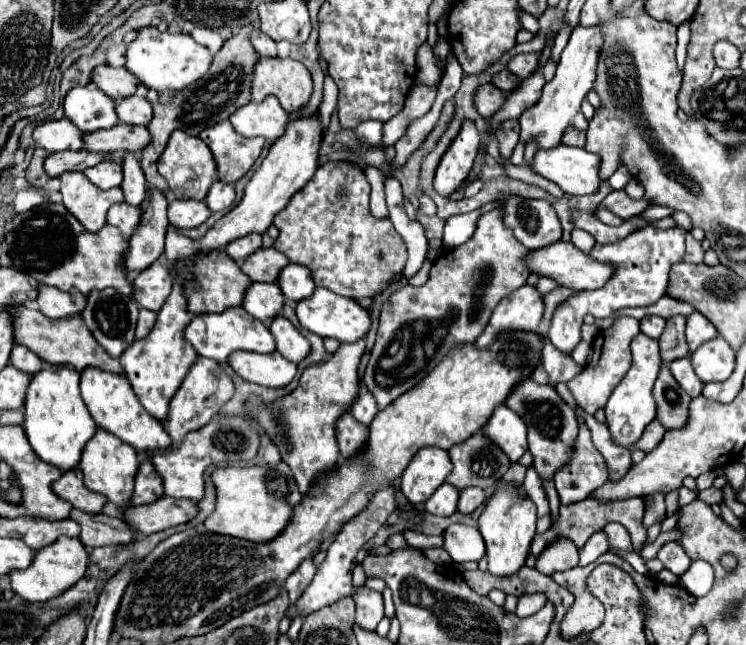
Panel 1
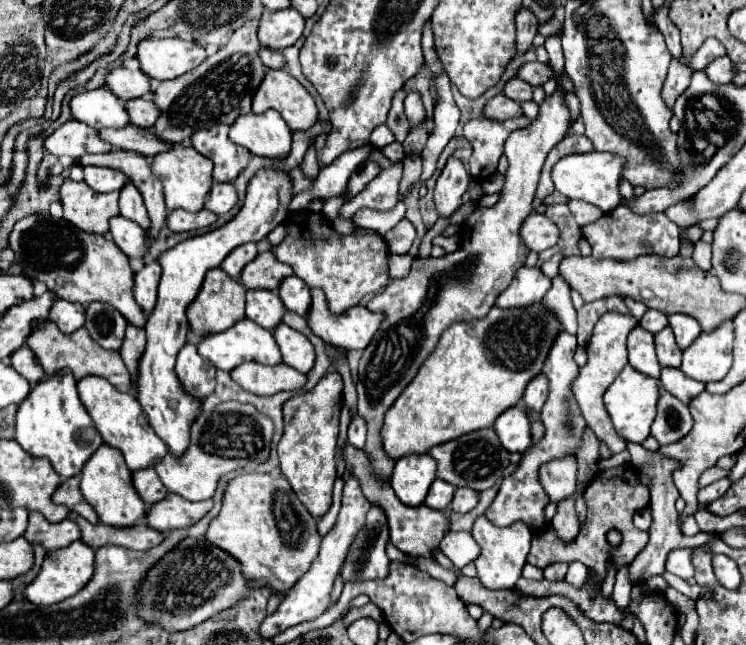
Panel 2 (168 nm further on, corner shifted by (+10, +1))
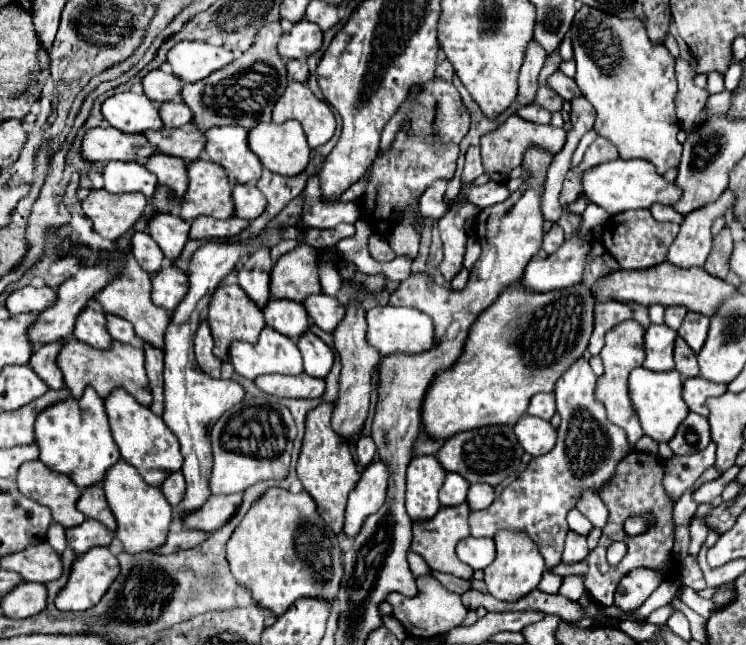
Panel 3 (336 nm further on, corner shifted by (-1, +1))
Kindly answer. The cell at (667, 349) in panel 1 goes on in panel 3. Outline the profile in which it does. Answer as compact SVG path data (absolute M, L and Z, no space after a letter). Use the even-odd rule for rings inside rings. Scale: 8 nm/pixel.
M678 337L676 339L676 349L674 349L674 361L676 361L676 371L684 377L696 377L698 375L698 363L696 363L696 355L692 353L692 349L688 347L688 343Z

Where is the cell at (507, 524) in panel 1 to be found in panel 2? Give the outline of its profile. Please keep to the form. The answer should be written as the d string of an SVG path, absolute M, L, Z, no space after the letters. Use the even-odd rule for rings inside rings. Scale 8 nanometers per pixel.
M479 515L471 529L473 539L481 547L481 555L475 559L477 565L477 577L487 589L513 589L517 579L521 577L521 569L527 561L529 545L531 545L531 529L527 525L509 525L509 527L497 527L487 521L485 515Z

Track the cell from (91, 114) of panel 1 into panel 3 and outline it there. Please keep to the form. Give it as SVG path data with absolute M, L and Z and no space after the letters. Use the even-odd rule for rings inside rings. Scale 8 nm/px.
M116 93L102 105L104 119L124 133L144 133L148 129L162 129L160 105L150 101L144 93Z

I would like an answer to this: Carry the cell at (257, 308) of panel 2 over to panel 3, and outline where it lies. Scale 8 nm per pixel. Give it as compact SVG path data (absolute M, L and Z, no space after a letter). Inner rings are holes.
M270 299L268 305L264 307L264 317L266 325L284 333L290 339L298 339L308 331L308 313L302 303L296 301L280 301L280 299Z

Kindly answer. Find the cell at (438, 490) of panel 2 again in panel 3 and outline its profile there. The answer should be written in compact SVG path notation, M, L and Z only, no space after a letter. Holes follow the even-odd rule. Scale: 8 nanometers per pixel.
M446 473L446 481L440 489L440 503L442 505L460 505L466 501L468 495L468 481L460 477L458 473Z

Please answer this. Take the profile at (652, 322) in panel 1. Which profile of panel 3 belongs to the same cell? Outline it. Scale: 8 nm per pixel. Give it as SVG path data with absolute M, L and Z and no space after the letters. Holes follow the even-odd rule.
M666 307L666 315L664 315L666 325L668 325L670 329L674 329L674 331L676 331L676 329L680 327L680 323L684 321L686 313L688 313L688 309L686 309L686 307Z

